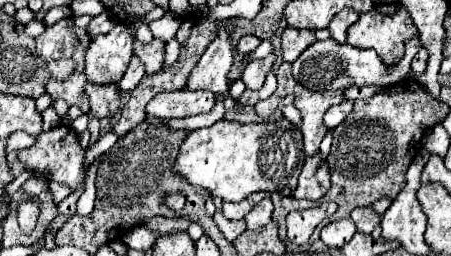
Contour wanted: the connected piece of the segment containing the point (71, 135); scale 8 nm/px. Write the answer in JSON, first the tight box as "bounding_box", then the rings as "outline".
{"bounding_box":[19,125,85,189],"outline":[[[61,125],[43,131],[35,145],[27,149],[19,149],[19,163],[25,171],[29,171],[33,177],[45,177],[47,181],[61,183],[69,189],[79,189],[85,177],[85,147],[79,143],[79,135],[71,127],[63,127],[65,135],[61,137]]]}

